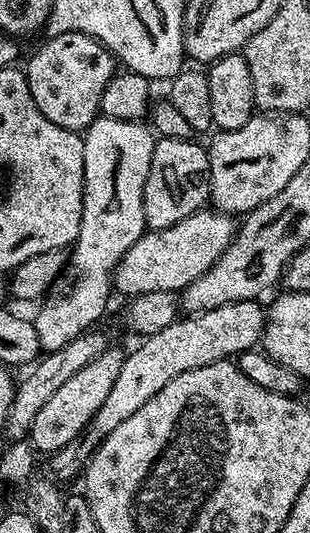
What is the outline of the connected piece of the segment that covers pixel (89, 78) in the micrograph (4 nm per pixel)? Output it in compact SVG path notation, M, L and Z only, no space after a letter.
M69 32L43 41L38 52L32 53L30 61L24 64L28 90L48 122L81 133L100 115L102 95L116 74L114 55L88 34Z

